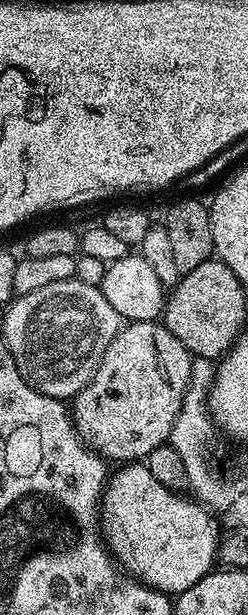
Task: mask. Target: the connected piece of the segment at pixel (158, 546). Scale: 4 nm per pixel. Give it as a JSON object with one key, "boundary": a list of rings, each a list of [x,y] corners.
{"boundary":[[[131,461],[108,478],[101,504],[101,534],[110,554],[122,570],[133,579],[163,594],[178,597],[185,589],[197,585],[216,566],[221,530],[210,510],[191,497],[165,489],[139,461]]]}

